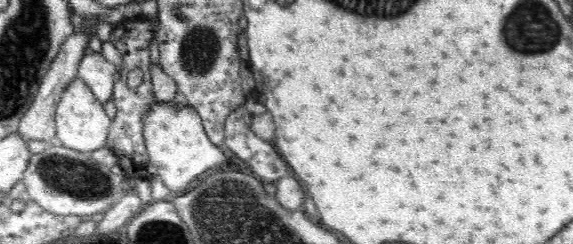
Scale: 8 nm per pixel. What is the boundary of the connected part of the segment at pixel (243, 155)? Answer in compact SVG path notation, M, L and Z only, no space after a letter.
M243 106L235 108L227 120L225 120L225 142L224 149L229 153L229 156L237 156L239 164L258 176L262 180L271 180L277 182L279 178L283 178L289 173L289 166L285 159L281 158L272 142L263 140L258 137L251 129L252 115Z

